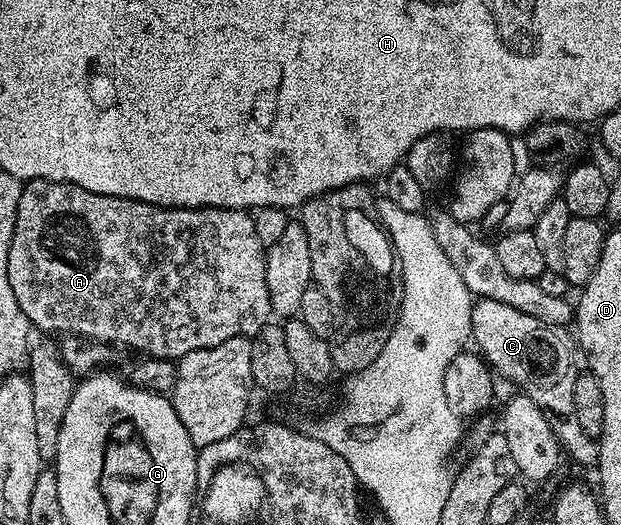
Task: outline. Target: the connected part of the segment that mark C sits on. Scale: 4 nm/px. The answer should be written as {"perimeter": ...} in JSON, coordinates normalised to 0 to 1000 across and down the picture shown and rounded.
{"perimeter":[[[773,566],[758,585],[758,650],[795,709],[813,714],[813,722],[826,722],[841,754],[858,760],[858,768],[886,790],[881,804],[890,813],[890,829],[911,869],[915,863],[936,886],[963,884],[963,838],[936,821],[929,783],[923,783],[929,650],[915,621],[878,615],[833,592],[833,585],[820,585],[820,577]]]}

